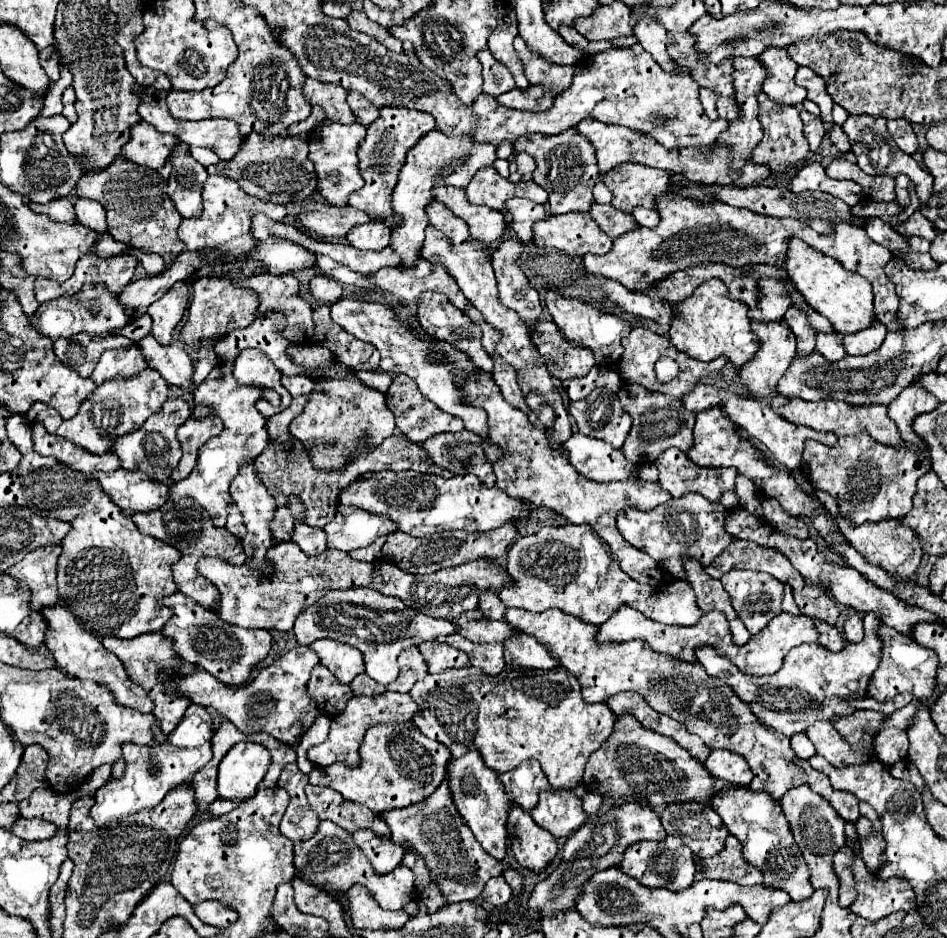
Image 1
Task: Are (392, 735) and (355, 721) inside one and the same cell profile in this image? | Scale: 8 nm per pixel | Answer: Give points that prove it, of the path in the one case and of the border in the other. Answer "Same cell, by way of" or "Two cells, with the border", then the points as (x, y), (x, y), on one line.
Two cells, with the border (316, 765), (327, 767), (336, 763), (343, 763), (345, 766), (350, 767), (360, 766), (359, 750), (367, 730), (380, 725), (398, 726), (412, 723)

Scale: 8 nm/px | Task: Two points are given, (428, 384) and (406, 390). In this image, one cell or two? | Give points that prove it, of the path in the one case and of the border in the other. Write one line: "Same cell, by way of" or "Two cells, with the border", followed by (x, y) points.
Two cells, with the border (393, 376), (406, 374), (413, 378), (421, 394), (427, 400), (433, 402), (437, 408), (443, 410), (443, 412), (460, 418), (463, 421), (464, 429)

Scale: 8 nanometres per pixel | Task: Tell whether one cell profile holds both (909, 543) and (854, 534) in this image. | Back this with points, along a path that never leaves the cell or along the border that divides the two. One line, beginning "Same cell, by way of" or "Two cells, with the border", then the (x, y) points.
Same cell, by way of (882, 539)

